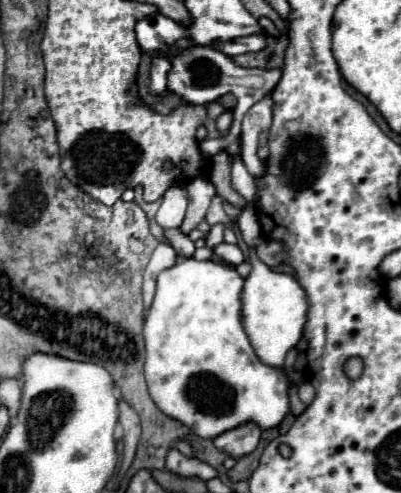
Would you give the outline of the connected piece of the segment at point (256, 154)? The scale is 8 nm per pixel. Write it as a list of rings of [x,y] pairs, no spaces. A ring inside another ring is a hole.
[[[271,96],[263,98],[243,116],[243,132],[241,132],[241,158],[247,170],[253,176],[261,176],[265,172],[267,160],[267,132],[271,126]]]

